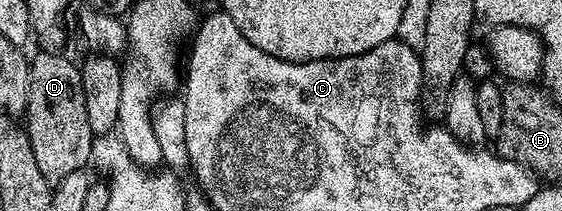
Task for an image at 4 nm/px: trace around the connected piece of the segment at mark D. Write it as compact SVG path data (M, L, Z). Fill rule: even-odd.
M53 50L38 51L37 57L32 57L29 66L29 106L27 109L27 117L29 116L29 124L27 123L27 131L29 133L29 141L31 142L31 150L35 154L35 166L39 166L39 170L43 173L43 178L47 178L50 186L55 186L59 182L63 182L63 178L67 178L67 174L75 174L82 171L90 163L93 154L94 134L91 130L91 122L87 122L87 106L83 102L83 82L81 81L81 69L75 63L72 64L67 57L61 56L65 54L58 54Z

